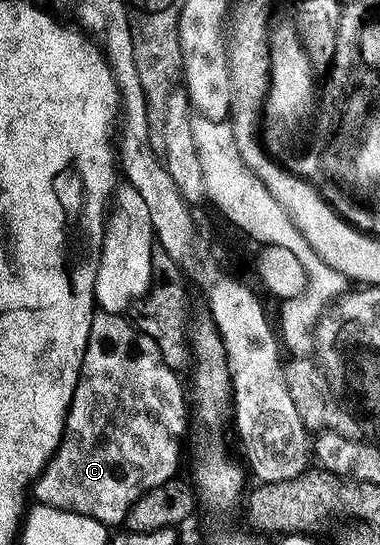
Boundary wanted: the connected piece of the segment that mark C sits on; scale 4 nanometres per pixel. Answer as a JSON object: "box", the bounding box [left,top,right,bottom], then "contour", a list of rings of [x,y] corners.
{"box":[34,310,190,525],"contour":[[[97,310],[92,316],[90,325],[90,337],[84,350],[84,360],[80,366],[80,376],[78,385],[74,389],[72,404],[68,406],[68,416],[64,422],[64,432],[60,438],[58,449],[53,453],[52,459],[44,466],[44,472],[37,477],[34,484],[34,497],[36,503],[45,503],[54,509],[66,509],[86,517],[94,517],[94,521],[102,521],[106,525],[123,524],[124,518],[128,515],[128,510],[138,501],[140,497],[150,489],[162,485],[166,480],[173,478],[177,474],[176,466],[180,463],[180,442],[184,439],[184,430],[188,427],[188,415],[190,419],[190,403],[186,398],[186,387],[180,384],[181,376],[166,365],[162,359],[162,353],[158,345],[146,333],[140,331],[135,322],[132,323],[124,315],[111,315],[102,310]]]}

